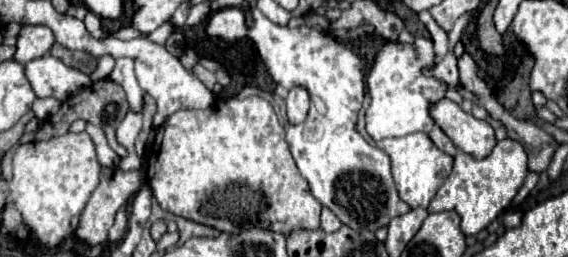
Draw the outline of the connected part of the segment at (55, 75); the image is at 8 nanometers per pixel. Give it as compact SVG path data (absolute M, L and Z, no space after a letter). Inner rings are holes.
M45 54L37 60L25 64L25 76L37 98L53 96L57 100L67 100L85 86L89 86L89 76L65 66L61 60Z

